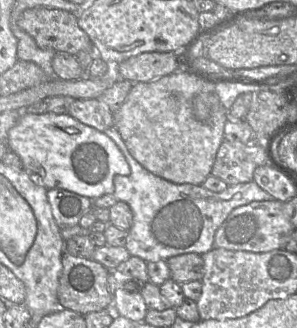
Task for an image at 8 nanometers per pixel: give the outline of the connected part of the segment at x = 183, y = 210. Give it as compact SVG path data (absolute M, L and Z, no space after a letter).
M114 126L103 132L115 142L130 167L128 176L115 175L113 178L113 196L117 201L127 203L133 215L125 247L130 256L139 257L146 263L166 261L185 253L203 255L214 248L215 233L232 210L253 201L274 199L254 181L229 185L221 192L210 191L202 185L172 183L143 168L131 156Z

